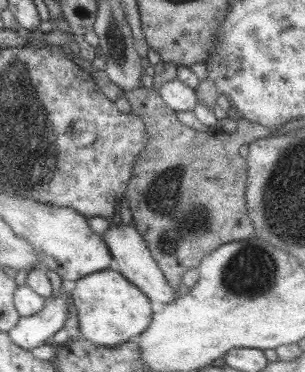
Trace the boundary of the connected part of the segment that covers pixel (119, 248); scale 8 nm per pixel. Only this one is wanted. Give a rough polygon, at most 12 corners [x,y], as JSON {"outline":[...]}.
{"outline":[[132,225],[101,235],[117,272],[151,303],[175,292]]}

